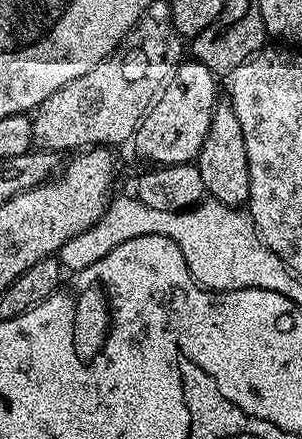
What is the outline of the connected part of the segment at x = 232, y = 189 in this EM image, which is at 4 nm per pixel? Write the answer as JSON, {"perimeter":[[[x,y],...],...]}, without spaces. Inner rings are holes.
{"perimeter":[[[219,99],[214,107],[212,126],[208,128],[208,138],[204,138],[204,146],[200,146],[198,151],[196,167],[200,170],[200,178],[204,178],[207,193],[213,199],[233,208],[249,201],[248,146],[244,146],[244,129],[240,126],[240,118],[236,118],[236,110],[229,99]]]}

